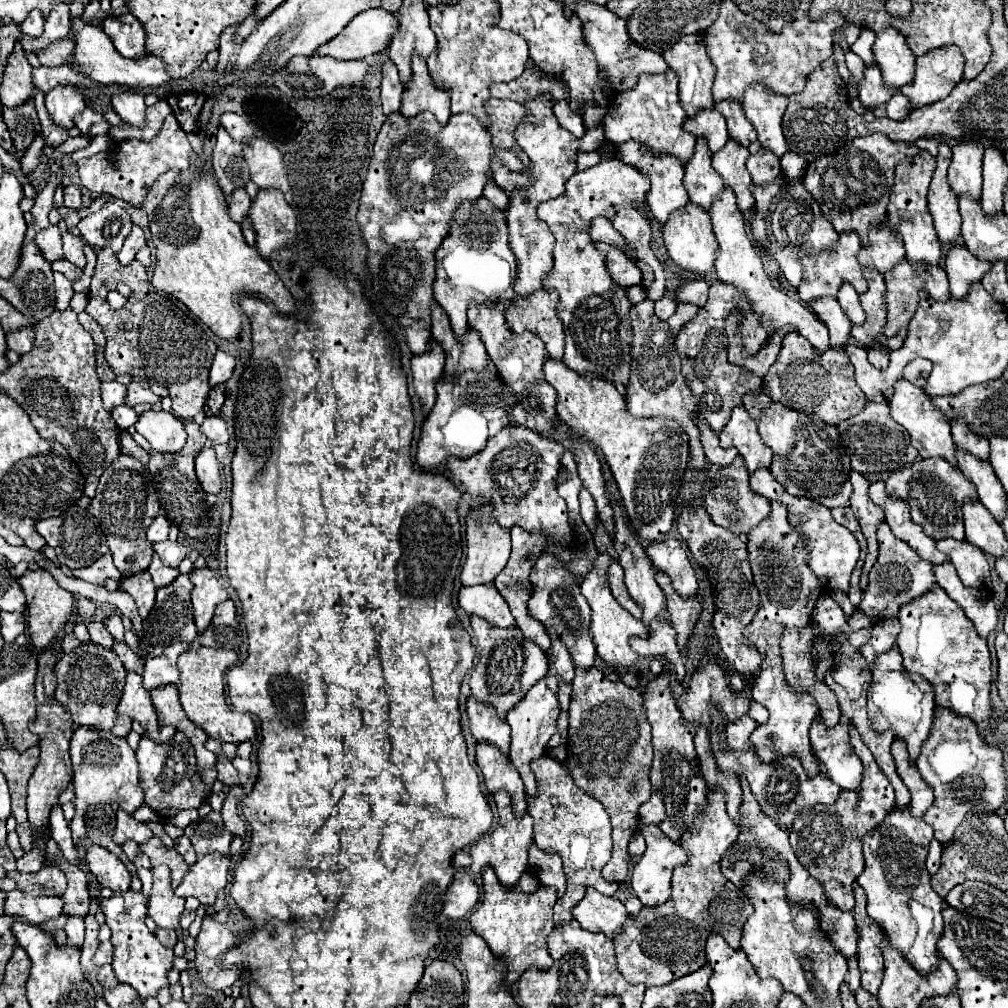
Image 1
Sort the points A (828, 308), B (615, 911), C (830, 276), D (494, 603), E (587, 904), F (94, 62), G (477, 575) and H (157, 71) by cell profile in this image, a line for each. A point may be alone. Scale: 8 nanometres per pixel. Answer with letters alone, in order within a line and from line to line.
A
B E
C
D
F H
G

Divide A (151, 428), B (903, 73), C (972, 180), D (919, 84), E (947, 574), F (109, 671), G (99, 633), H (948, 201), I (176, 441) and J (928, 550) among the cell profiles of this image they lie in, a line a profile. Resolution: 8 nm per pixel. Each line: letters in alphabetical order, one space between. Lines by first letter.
A I
B
C
D
E
F
G
H
J

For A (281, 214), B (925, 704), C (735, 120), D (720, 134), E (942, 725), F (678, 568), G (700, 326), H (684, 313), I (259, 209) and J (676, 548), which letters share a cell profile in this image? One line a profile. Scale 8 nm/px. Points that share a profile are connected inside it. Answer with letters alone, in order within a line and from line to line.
A I
B
C
D
E
F J
G
H

